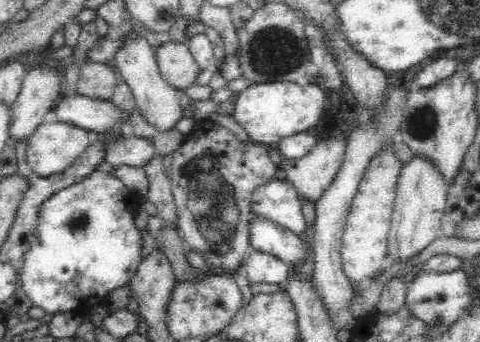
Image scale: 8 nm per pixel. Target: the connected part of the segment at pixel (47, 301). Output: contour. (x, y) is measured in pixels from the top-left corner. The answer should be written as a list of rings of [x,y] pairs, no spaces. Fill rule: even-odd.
[[[96,170],[79,183],[59,189],[59,192],[51,195],[39,209],[36,232],[28,241],[30,247],[25,252],[22,265],[21,285],[33,306],[41,307],[51,315],[65,311],[86,315],[90,305],[106,304],[107,291],[131,282],[138,265],[143,261],[139,255],[142,251],[141,231],[133,222],[142,201],[143,197],[127,189],[112,173]]]

